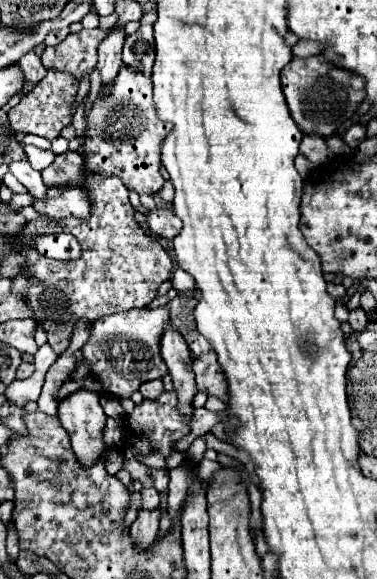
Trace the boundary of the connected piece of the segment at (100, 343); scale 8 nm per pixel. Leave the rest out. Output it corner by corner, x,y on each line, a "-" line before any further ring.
165,306
159,308
141,308
141,310
129,310
113,316
105,316
91,326
91,336
87,344
83,346
83,366
79,364
77,370
71,374
71,378
61,386
57,398
65,398
75,390
87,388
97,394
111,392
115,396
129,398
141,382
155,380
167,374
167,366
159,354
159,338
161,338
161,326
165,326
165,314
169,310

